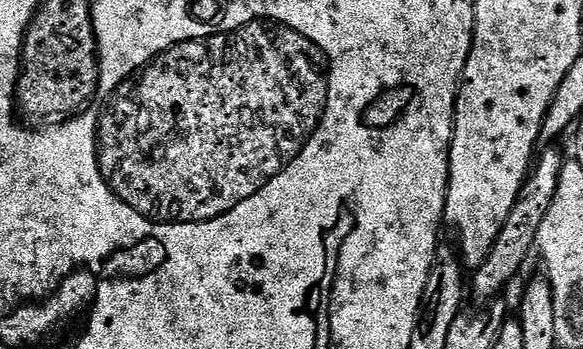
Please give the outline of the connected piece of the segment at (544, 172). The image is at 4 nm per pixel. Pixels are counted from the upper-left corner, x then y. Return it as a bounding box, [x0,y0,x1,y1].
[469,145,565,305]

